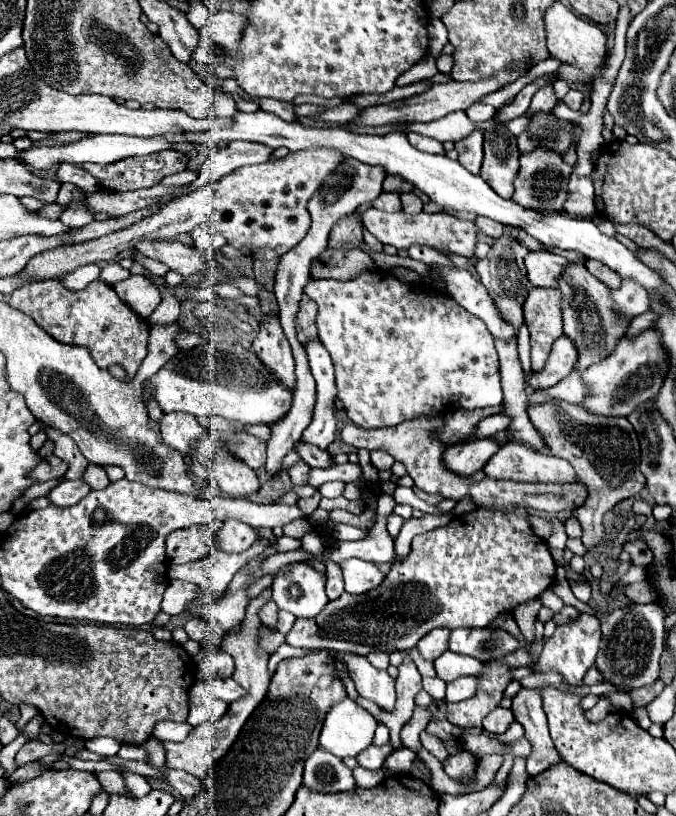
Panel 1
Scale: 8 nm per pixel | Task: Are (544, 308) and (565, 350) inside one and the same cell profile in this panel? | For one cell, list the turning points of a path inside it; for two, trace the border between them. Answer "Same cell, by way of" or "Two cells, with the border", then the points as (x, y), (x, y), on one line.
Two cells, with the border (533, 372), (538, 373), (545, 368), (545, 363), (547, 362), (549, 355), (551, 354), (553, 343), (562, 334), (564, 334)

